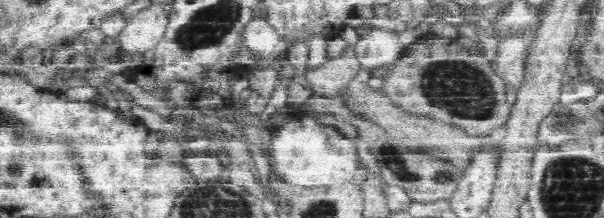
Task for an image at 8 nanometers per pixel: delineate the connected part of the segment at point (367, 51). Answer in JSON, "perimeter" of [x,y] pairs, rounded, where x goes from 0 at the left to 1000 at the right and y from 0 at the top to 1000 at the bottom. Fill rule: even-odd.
{"perimeter":[[[704,110],[689,119],[664,156],[652,156],[629,133],[619,133],[608,161],[596,170],[596,183],[584,211],[589,271],[594,275],[596,312],[614,335],[621,317],[639,307],[642,294],[656,289],[671,248],[671,229],[699,165],[707,161]]]}

